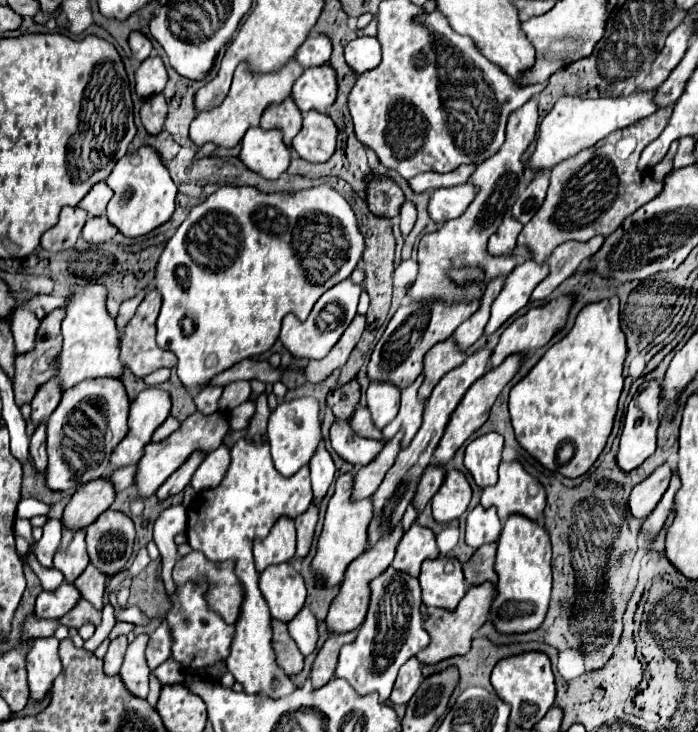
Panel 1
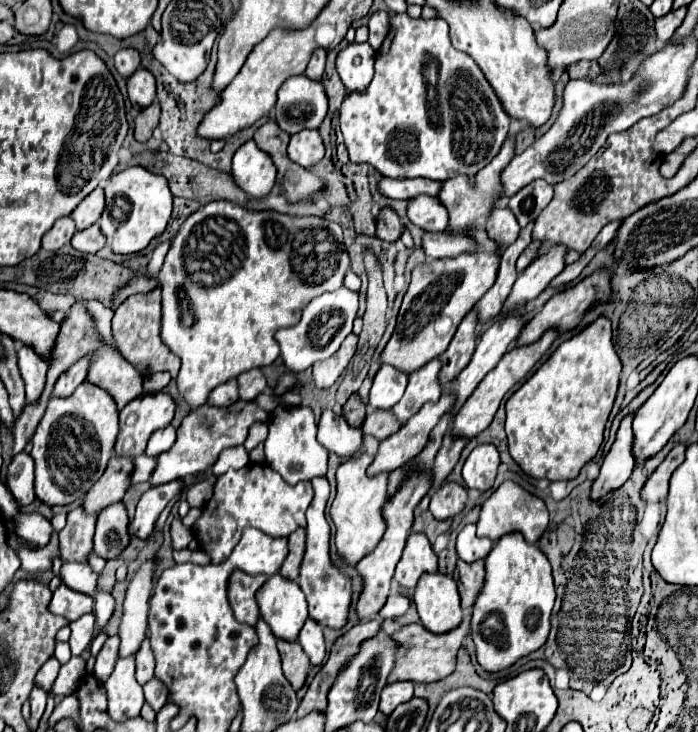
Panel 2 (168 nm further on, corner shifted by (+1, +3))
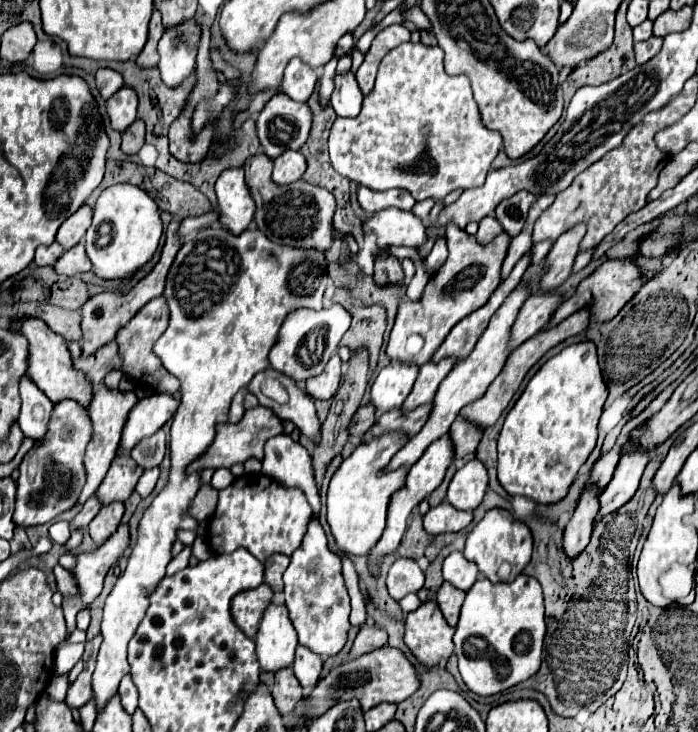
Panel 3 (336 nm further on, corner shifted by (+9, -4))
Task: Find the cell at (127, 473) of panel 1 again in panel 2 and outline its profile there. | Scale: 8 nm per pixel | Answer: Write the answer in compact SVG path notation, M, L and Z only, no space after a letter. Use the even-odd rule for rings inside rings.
M141 454L137 456L135 460L135 470L131 472L131 484L139 484L139 482L147 482L153 474L153 468L155 468L155 460L149 458L147 454Z

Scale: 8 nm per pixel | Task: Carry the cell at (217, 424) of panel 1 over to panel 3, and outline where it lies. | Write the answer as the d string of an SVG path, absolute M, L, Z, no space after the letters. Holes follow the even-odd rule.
M255 407L255 409L249 409L243 419L233 425L233 423L223 423L217 427L217 437L213 441L213 445L207 449L207 453L191 463L187 467L187 473L191 471L197 471L197 469L203 469L203 467L211 467L211 469L219 469L219 467L231 467L235 463L245 463L247 459L255 457L255 459L263 459L265 453L263 453L263 445L267 443L267 439L271 437L277 437L283 433L283 423L279 417L275 417L275 413L267 407Z

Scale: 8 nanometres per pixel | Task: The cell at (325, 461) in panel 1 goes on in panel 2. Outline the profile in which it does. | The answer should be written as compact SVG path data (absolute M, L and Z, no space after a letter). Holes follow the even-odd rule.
M327 476L313 478L311 484L315 490L315 498L307 510L307 550L297 582L307 596L309 618L325 622L331 628L341 628L347 620L347 608L351 604L351 580L343 572L339 572L329 558L329 524L325 520L325 504L329 498Z

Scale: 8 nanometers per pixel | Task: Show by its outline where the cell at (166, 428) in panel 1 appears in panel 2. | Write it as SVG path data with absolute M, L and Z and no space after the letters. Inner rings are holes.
M169 424L169 426L165 426L165 428L151 434L145 454L147 456L157 456L157 454L169 450L173 446L173 442L175 442L175 428Z

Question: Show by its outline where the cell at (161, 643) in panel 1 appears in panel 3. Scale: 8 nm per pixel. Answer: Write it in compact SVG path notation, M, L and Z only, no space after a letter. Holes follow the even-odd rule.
M125 675L123 681L121 681L121 685L119 685L119 697L121 697L123 709L129 715L133 715L135 709L137 709L137 689L135 689L135 685L133 685L133 681L131 681L129 675Z

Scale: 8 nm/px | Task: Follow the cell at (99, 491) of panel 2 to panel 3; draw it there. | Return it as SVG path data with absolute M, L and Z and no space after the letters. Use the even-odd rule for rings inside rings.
M115 457L107 477L97 489L99 501L103 505L113 501L121 501L121 503L127 501L129 495L135 491L135 485L141 475L143 475L143 469L131 457Z

